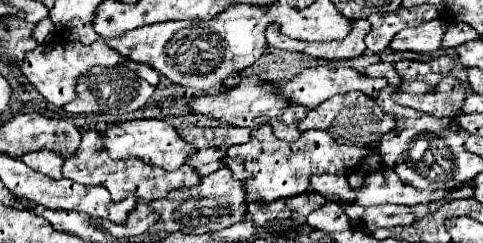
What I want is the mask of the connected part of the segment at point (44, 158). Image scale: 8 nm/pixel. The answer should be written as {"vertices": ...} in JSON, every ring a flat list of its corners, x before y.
{"vertices":[[36,151,36,153,24,155,22,161,24,161,30,169,34,169,34,171,38,171,38,173,44,173,44,175,48,175,48,177,52,177,52,179,62,179,62,163,64,163,64,159,58,157,58,155,54,155,54,153]]}

